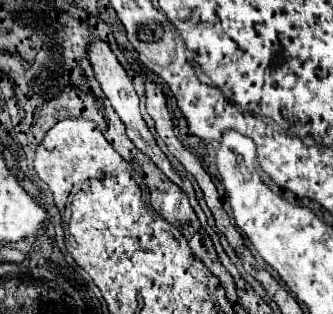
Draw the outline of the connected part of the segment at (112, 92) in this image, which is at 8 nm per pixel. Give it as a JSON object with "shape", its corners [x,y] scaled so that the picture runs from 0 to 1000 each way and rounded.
{"shape":[[[279,124],[279,137],[267,143],[267,188],[273,188],[285,245],[291,245],[297,271],[303,271],[303,283],[309,283],[315,309],[333,322],[345,360],[351,360],[351,366],[363,373],[363,385],[375,392],[387,443],[405,455],[405,468],[411,468],[417,481],[429,481],[435,494],[447,494],[453,513],[459,513],[520,583],[544,589],[544,583],[550,583],[550,564],[520,538],[520,525],[508,519],[508,506],[495,500],[495,487],[477,475],[477,462],[465,455],[459,430],[447,424],[447,404],[441,404],[441,392],[435,392],[435,379],[423,373],[423,354],[417,354],[417,309],[411,309],[411,296],[405,296],[405,283],[399,283],[399,264],[393,264],[387,239],[375,232],[375,220],[363,213],[363,201],[351,194],[351,182],[339,175],[339,162],[327,156],[327,143],[309,137],[303,124]]]}

